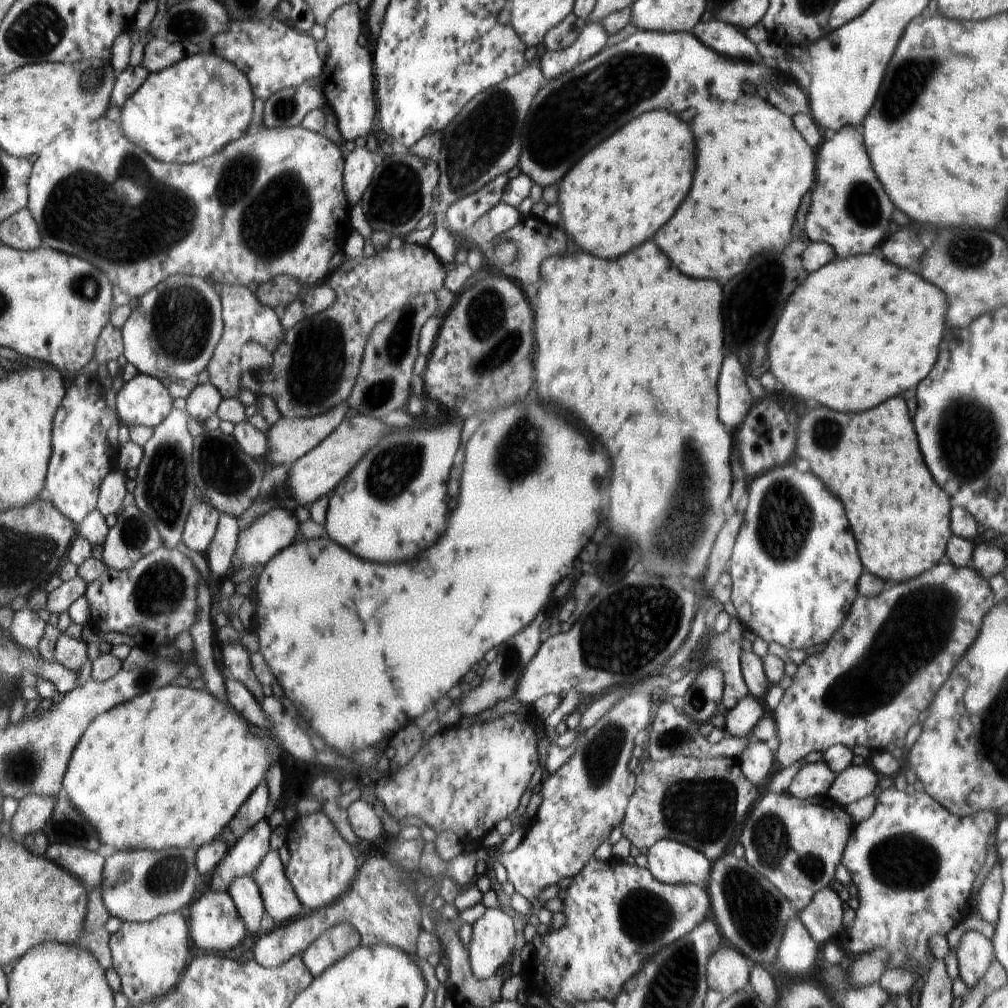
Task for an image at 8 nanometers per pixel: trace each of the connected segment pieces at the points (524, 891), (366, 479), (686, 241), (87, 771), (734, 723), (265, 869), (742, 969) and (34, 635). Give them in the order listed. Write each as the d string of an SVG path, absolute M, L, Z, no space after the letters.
M648 688L632 690L616 706L602 716L594 726L586 729L574 756L555 774L546 773L544 781L537 788L542 794L542 804L532 822L526 828L522 844L515 850L498 855L508 873L508 881L515 892L534 903L534 898L546 888L562 878L573 878L594 857L594 851L602 842L608 840L610 832L620 826L625 810L635 789L635 775L628 769L632 756L634 738L641 729L648 729L652 720L651 690Z
M444 422L428 430L414 428L386 436L370 456L363 457L329 498L325 535L338 540L344 548L350 548L356 556L372 562L408 562L418 552L436 544L450 522L448 478L454 454L460 446L460 428L464 428L464 424Z
M734 76L734 90L730 90L736 94L734 98L730 96L727 100L724 90L722 96L712 94L698 108L690 124L696 140L696 172L692 188L672 220L654 236L658 248L666 252L672 264L686 276L730 280L746 268L754 254L772 246L780 250L790 244L796 210L802 196L815 184L816 150L796 132L789 116L774 108L767 99L762 99L757 88L742 85L752 85L752 82L738 84Z
M173 686L160 687L158 690L146 691L142 695L111 708L108 712L98 715L86 728L83 737L78 741L74 750L74 764L70 765L70 772L65 772L64 790L67 797L82 816L94 826L94 830L100 836L100 842L104 846L112 846L119 852L138 852L138 850L162 850L166 848L193 848L199 849L202 845L212 843L214 838L220 836L220 832L228 826L228 822L234 818L236 812L246 799L265 780L265 772L270 763L278 761L285 756L278 740L269 731L258 737L252 732L247 722L226 701L218 700L208 691L198 691L192 688L180 688Z
M752 694L745 696L736 703L725 716L725 731L738 739L750 737L750 732L756 726L764 710Z
M271 849L252 876L262 892L265 912L274 920L284 922L300 914L301 901L288 879L285 866L282 866L278 850Z
M720 946L707 962L707 985L724 998L729 997L749 984L750 969L742 953Z
M28 606L13 614L10 634L16 644L26 651L38 652L37 646L45 633L46 623Z

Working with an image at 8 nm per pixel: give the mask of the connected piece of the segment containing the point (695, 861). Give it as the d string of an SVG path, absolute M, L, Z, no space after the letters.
M670 839L657 840L646 858L652 876L669 885L692 883L705 887L713 867L701 852Z

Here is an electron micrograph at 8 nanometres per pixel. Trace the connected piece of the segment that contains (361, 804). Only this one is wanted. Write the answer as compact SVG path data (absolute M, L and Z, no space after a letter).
M363 799L353 801L347 808L349 823L360 840L376 842L382 837L381 814L376 808Z

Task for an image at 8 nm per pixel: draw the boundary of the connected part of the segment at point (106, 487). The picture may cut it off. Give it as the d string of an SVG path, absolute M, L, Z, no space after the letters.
M116 469L110 472L101 484L97 510L102 513L102 516L117 515L123 508L122 500L130 488L128 484L125 484L125 476L125 472Z

